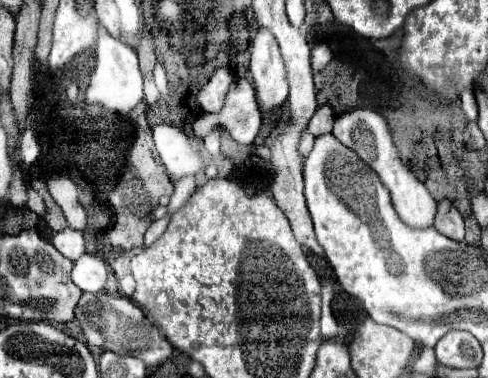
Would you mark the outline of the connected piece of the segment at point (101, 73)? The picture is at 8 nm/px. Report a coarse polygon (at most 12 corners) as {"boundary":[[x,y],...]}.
{"boundary":[[103,27],[89,103],[127,115],[143,101],[135,49]]}

